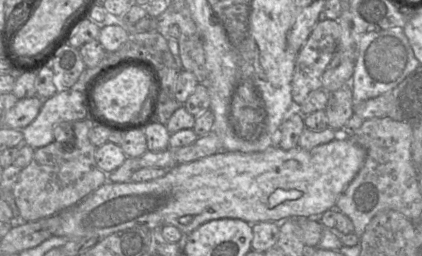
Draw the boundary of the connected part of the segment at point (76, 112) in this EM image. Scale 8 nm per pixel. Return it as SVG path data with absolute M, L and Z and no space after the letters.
M67 89L56 92L43 101L37 117L22 129L24 144L33 149L44 147L53 142L56 128L62 123L83 120L85 116L82 91Z

